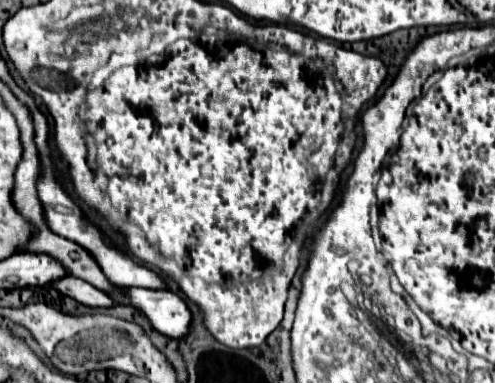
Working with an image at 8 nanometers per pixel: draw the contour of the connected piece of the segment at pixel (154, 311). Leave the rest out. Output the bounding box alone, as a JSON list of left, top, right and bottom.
[126,287,192,339]

